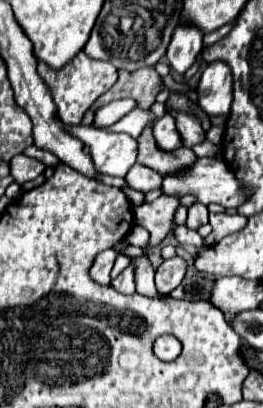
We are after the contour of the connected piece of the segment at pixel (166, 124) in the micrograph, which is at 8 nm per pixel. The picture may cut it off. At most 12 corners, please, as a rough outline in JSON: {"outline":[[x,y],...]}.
{"outline":[[165,115],[155,123],[159,149],[183,147],[175,119]]}

